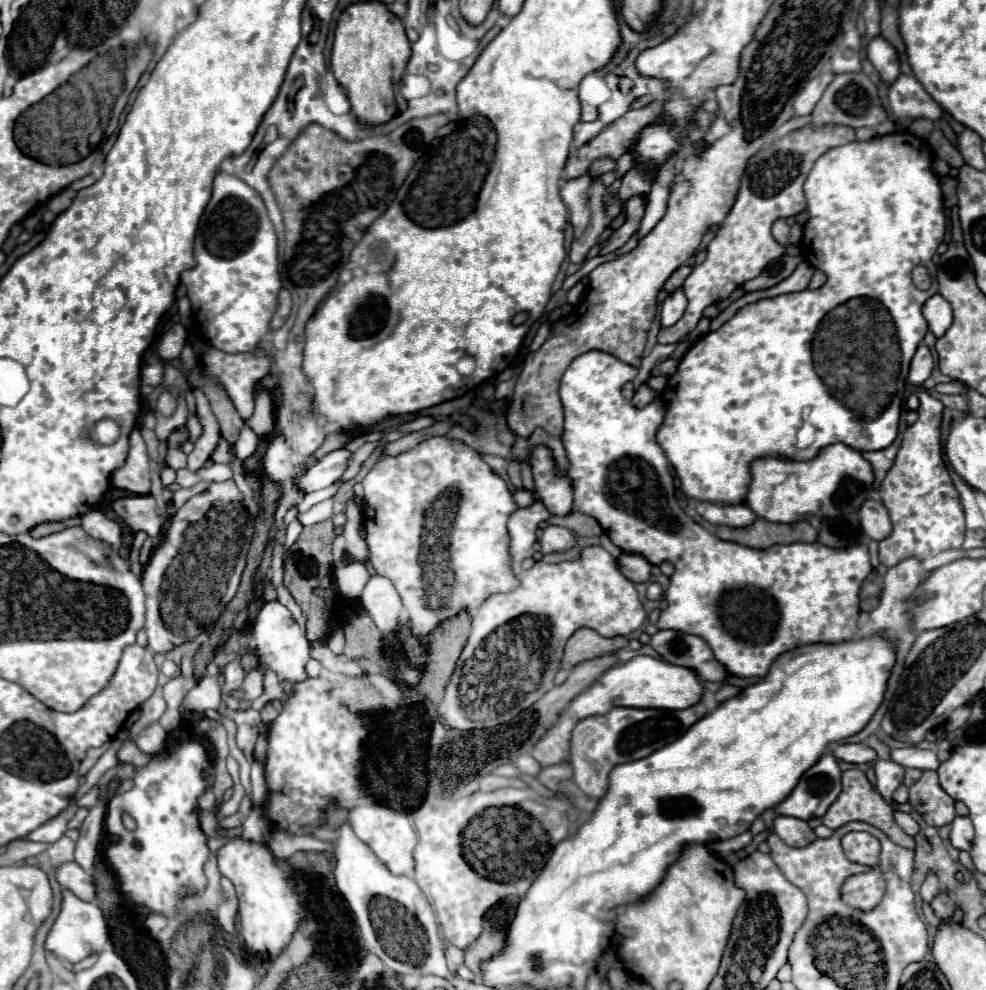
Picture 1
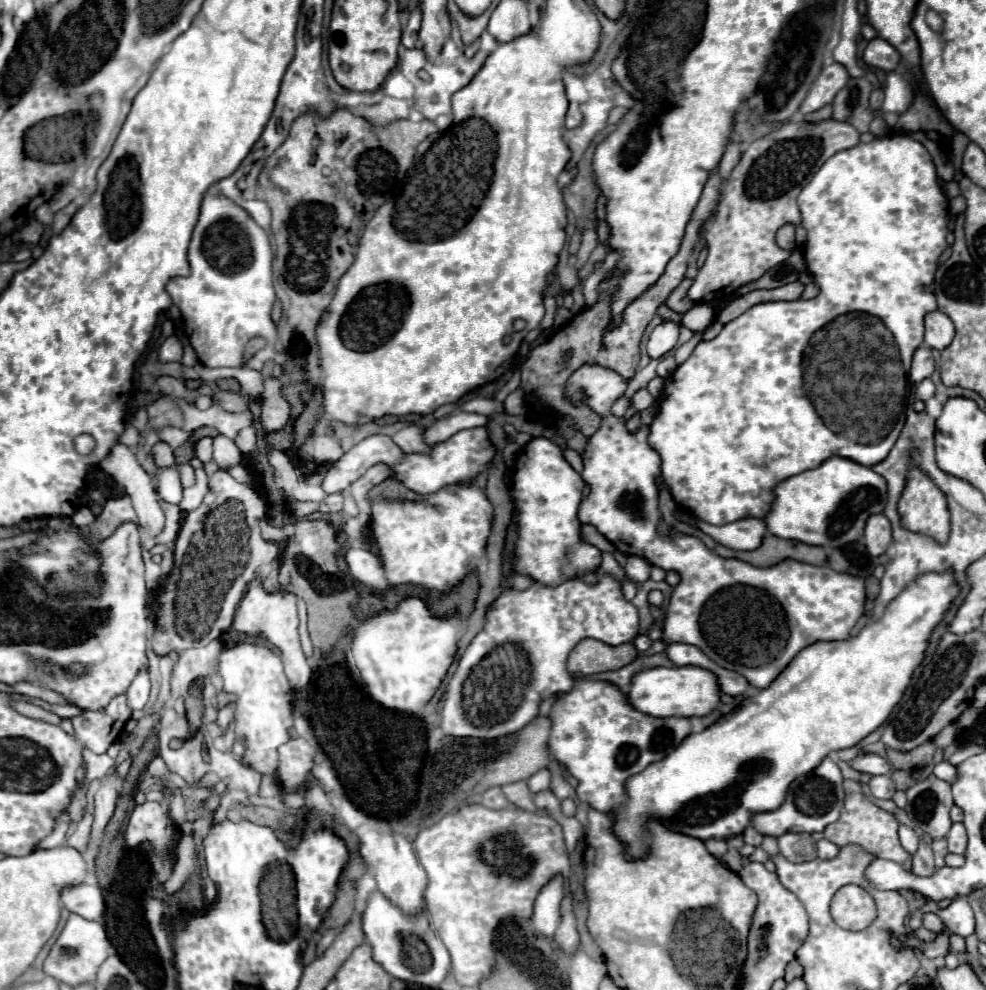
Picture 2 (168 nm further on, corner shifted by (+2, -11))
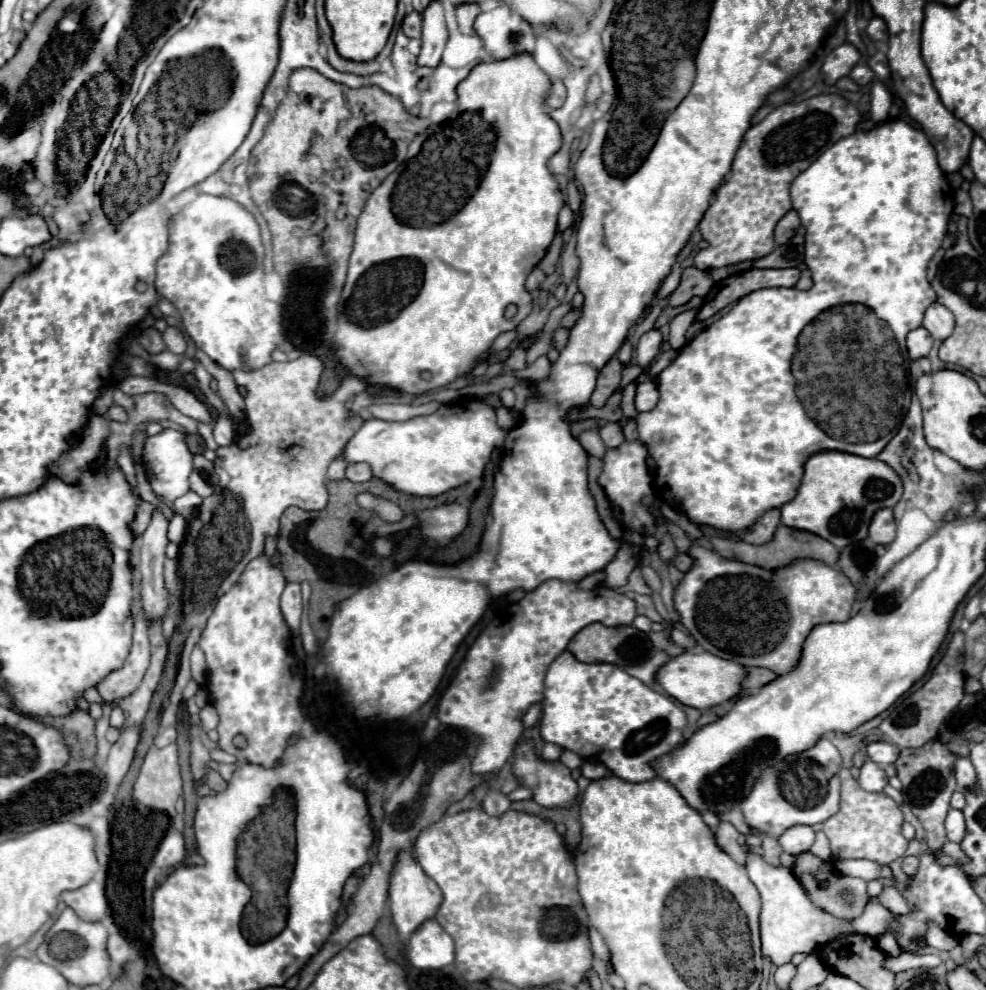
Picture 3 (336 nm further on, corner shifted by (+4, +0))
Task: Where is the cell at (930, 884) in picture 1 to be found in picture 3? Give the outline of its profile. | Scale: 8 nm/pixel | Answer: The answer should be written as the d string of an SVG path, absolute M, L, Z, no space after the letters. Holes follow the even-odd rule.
M928 923L928 931L926 931L926 943L936 947L936 949L942 949L942 951L950 951L952 947L958 945L958 939L952 937L948 931L940 929L936 923Z

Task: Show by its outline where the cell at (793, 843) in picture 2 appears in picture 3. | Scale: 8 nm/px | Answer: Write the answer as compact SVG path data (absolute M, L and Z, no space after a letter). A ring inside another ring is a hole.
M794 825L790 829L786 829L780 839L778 839L782 851L790 853L790 855L798 855L802 851L808 851L814 843L814 829L808 825Z

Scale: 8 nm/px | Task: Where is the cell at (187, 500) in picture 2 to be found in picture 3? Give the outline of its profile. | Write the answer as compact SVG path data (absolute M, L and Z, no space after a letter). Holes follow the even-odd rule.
M188 491L184 497L178 497L176 501L174 501L174 511L178 513L178 515L182 515L182 517L190 517L192 515L192 511L198 507L202 503L202 497L200 495L196 495L196 493L192 493L192 491Z

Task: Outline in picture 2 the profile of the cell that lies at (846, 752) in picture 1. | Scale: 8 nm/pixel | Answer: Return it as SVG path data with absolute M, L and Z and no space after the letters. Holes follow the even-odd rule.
M862 754L850 762L858 772L866 774L890 774L890 762L878 754Z

